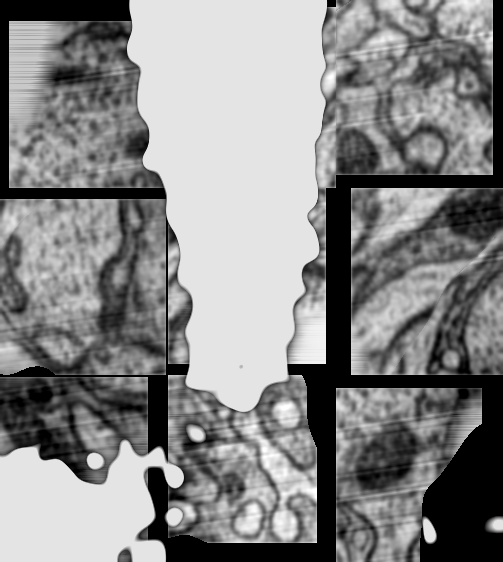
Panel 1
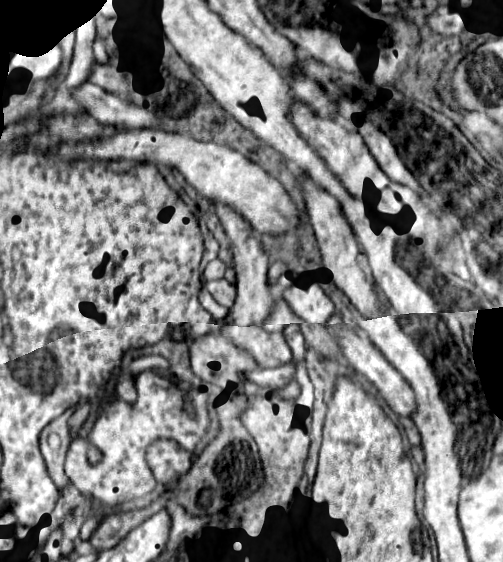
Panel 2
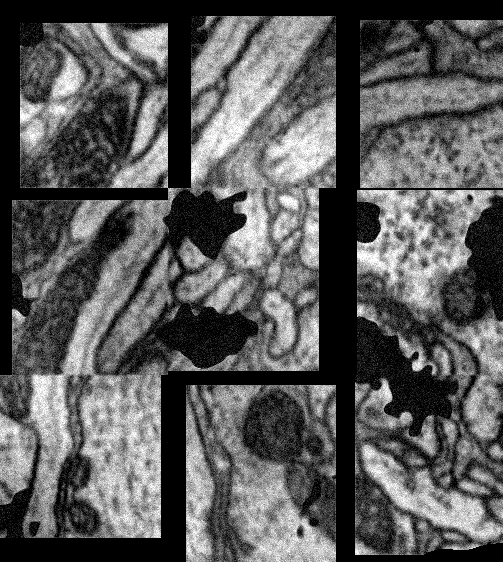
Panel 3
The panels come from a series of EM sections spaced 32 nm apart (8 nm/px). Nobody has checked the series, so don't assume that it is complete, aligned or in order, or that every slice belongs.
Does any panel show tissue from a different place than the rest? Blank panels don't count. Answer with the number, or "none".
none

